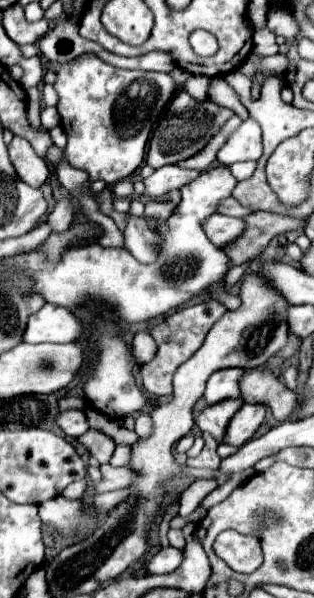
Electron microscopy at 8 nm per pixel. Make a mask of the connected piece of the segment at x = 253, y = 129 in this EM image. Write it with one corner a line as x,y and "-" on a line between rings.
247,118
241,128
237,128
225,146
219,150
217,160
225,166
231,166
235,162
245,162
245,160
259,160
263,154
263,144
261,144
261,128
253,118

